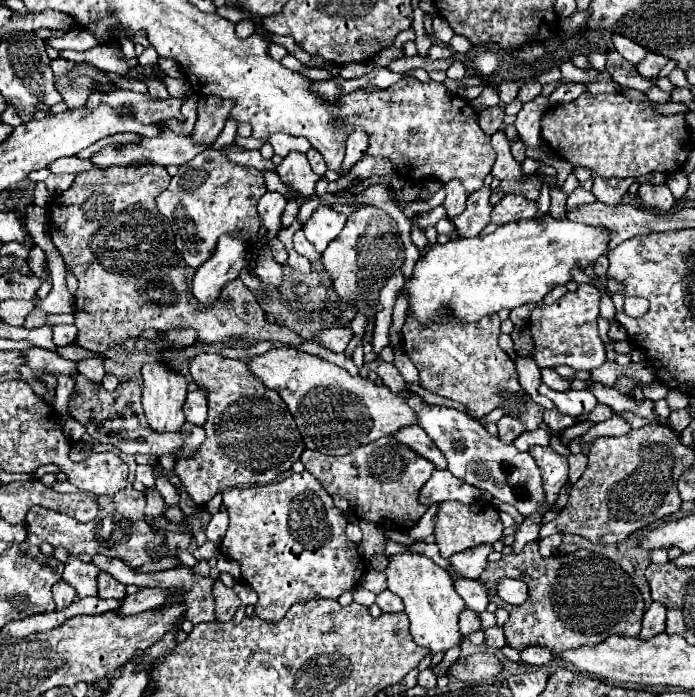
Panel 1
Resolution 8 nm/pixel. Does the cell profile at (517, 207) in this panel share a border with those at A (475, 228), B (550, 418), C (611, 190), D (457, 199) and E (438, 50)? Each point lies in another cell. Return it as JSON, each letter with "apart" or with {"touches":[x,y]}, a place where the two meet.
{"A":{"touches":[490,218]},"B":"apart","C":"apart","D":"apart","E":"apart"}

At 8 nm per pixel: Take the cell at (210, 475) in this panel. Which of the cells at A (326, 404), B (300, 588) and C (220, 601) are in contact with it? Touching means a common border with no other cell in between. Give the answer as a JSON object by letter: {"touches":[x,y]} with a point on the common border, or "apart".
{"A":{"touches":[281,399]},"B":{"touches":[247,484]},"C":"apart"}

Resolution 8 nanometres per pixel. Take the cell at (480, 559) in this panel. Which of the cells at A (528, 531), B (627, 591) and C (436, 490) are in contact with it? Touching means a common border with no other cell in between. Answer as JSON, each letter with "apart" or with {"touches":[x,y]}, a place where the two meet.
{"A":"apart","B":{"touches":[483,570]},"C":"apart"}

